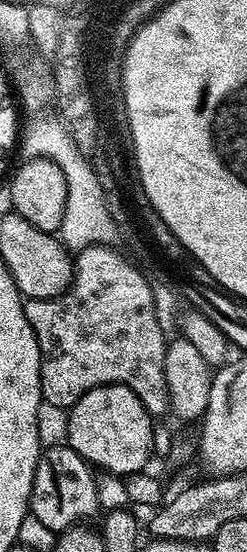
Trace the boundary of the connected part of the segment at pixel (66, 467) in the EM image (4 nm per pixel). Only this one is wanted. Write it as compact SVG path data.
M62 444L62 447L49 445L38 460L30 497L31 515L50 531L61 534L99 513L101 507L96 484L97 477L90 464L69 444Z

